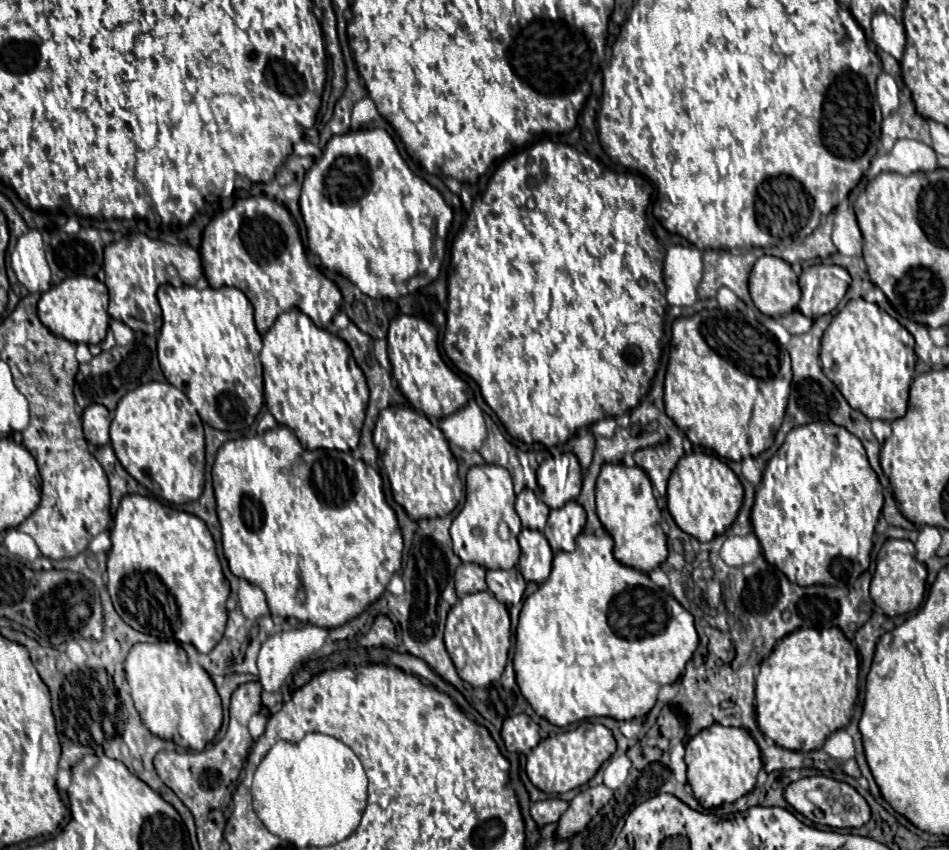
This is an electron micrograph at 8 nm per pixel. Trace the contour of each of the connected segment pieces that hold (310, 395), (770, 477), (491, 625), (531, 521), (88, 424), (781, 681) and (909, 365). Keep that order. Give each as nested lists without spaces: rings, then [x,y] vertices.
[[[292,307],[262,337],[262,401],[280,425],[290,427],[304,449],[354,451],[364,423],[368,385],[352,359],[348,343],[320,329],[308,315]]]
[[[810,423],[810,425],[800,425],[796,429],[792,429],[786,435],[784,445],[778,449],[778,453],[768,461],[764,475],[762,475],[762,483],[756,487],[756,503],[752,507],[752,527],[754,533],[764,549],[764,557],[768,563],[776,565],[790,581],[798,583],[798,585],[834,585],[834,587],[842,587],[848,585],[852,581],[858,579],[860,573],[864,573],[870,565],[870,551],[872,551],[872,537],[874,537],[874,527],[878,523],[878,515],[882,511],[882,485],[878,481],[878,475],[874,473],[874,469],[868,463],[866,451],[862,447],[862,443],[858,441],[858,437],[854,437],[848,429],[838,427],[834,423]]]
[[[472,593],[462,597],[448,613],[444,643],[458,675],[472,687],[486,687],[498,681],[510,649],[510,617],[506,607],[490,593]]]
[[[524,489],[516,497],[516,513],[520,515],[522,525],[526,529],[544,531],[544,525],[546,525],[550,509],[546,507],[546,503],[540,501],[532,489]]]
[[[88,405],[82,413],[82,429],[88,443],[102,447],[110,443],[110,411],[104,409],[104,405]]]
[[[838,627],[796,629],[760,663],[756,721],[760,731],[790,751],[820,749],[828,735],[849,724],[858,697],[859,655]]]
[[[852,299],[844,305],[842,311],[834,315],[834,319],[830,321],[830,325],[822,335],[820,361],[824,375],[840,389],[840,393],[844,395],[844,399],[850,403],[852,409],[864,413],[868,419],[894,421],[904,417],[908,407],[908,389],[916,373],[914,341],[912,335],[876,303],[868,303],[864,299]]]

